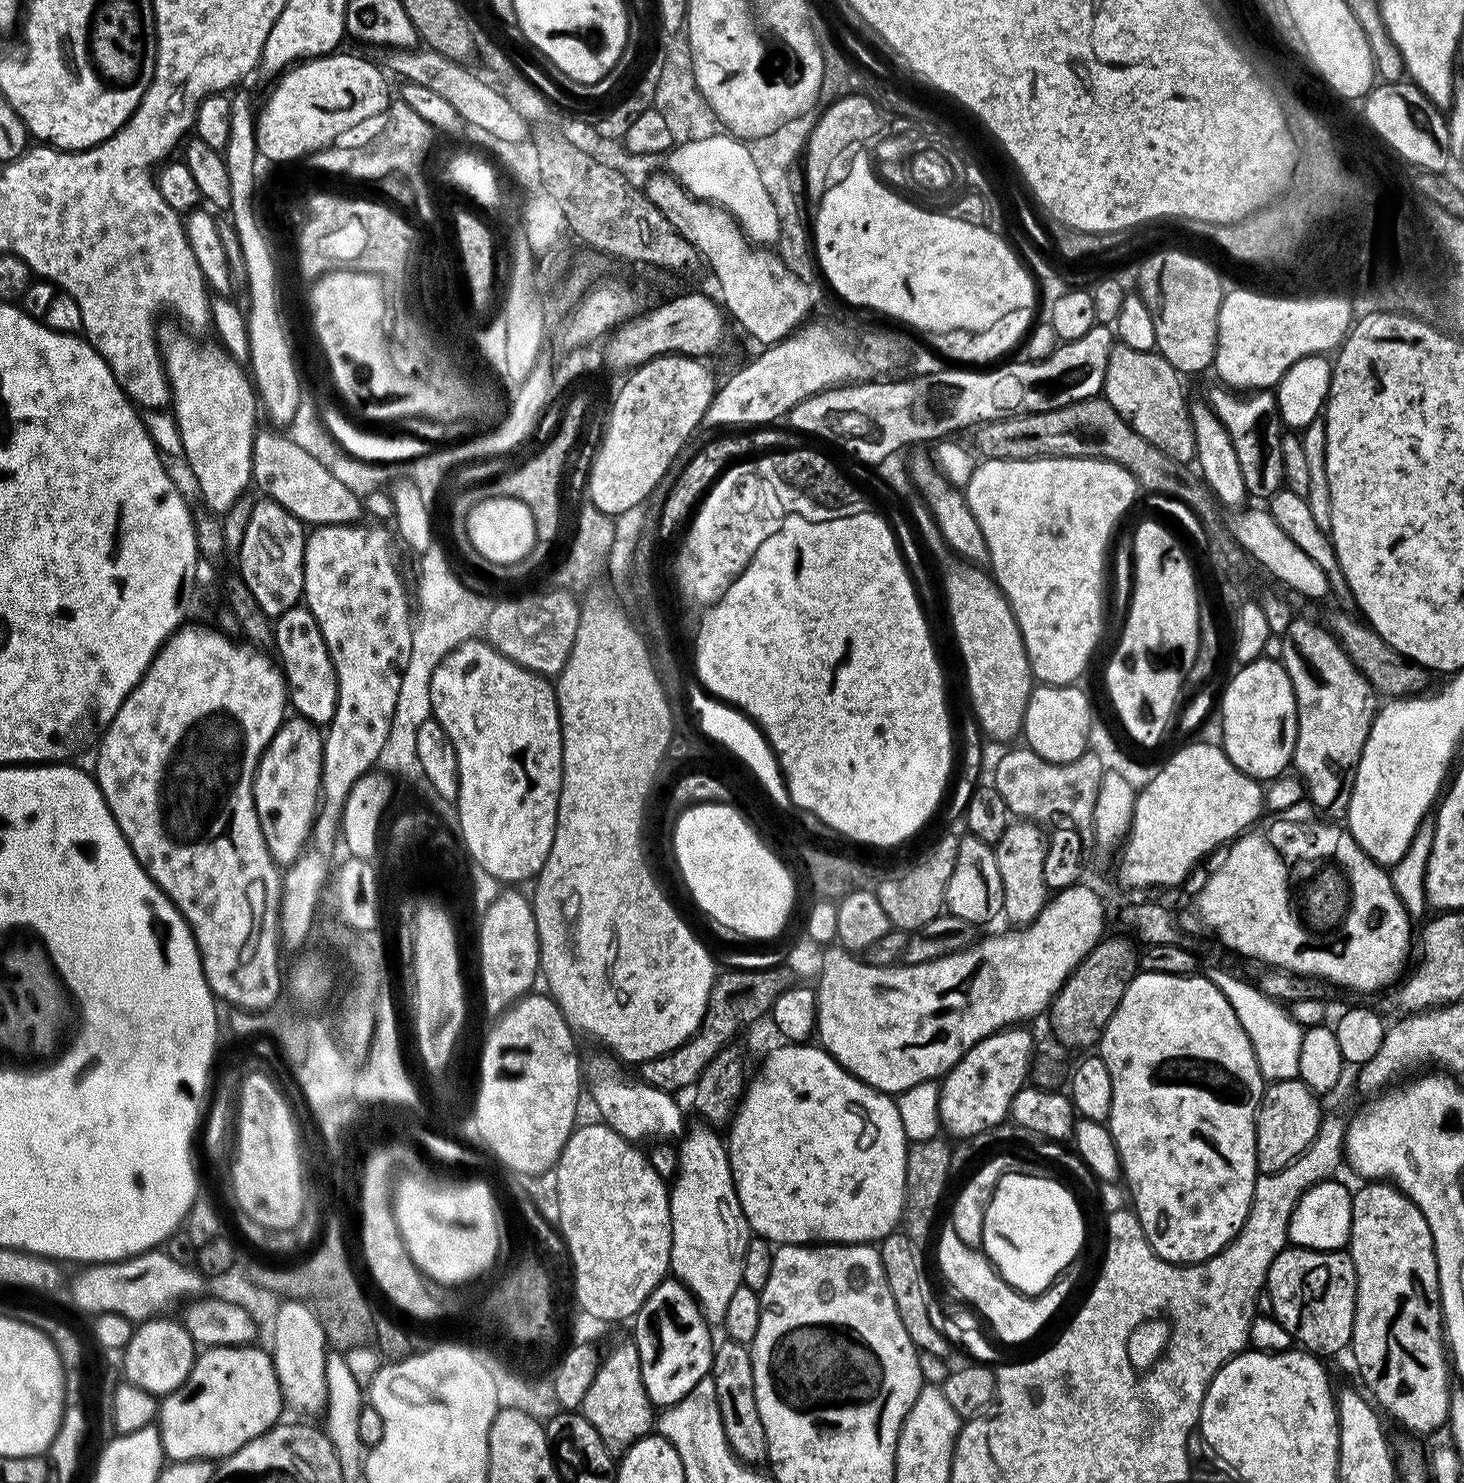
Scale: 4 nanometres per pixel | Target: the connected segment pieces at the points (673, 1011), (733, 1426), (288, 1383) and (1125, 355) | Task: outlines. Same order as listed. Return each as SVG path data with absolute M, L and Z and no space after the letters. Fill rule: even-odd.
M611 603L592 604L583 613L580 628L576 632L576 641L568 655L568 661L555 681L556 704L560 707L560 733L562 734L562 746L564 747L564 773L562 774L562 786L558 798L558 810L556 811L556 833L554 842L550 846L550 854L542 866L539 876L535 877L536 896L531 897L532 913L536 919L536 929L540 939L540 972L542 980L548 983L547 991L550 993L565 1020L572 1025L577 1033L585 1032L593 1036L600 1044L605 1044L605 1049L610 1050L611 1055L621 1062L629 1060L633 1066L639 1066L645 1060L652 1060L656 1056L664 1056L673 1052L680 1044L684 1044L692 1035L700 1029L704 1021L704 1011L710 998L710 990L715 980L716 972L709 967L708 956L701 951L699 944L692 940L685 927L689 921L677 909L669 910L664 900L660 899L663 889L656 892L648 875L645 875L644 867L641 867L640 855L637 855L636 827L637 816L640 814L641 795L651 780L652 768L656 759L660 756L660 750L664 748L668 739L668 712L665 711L664 701L657 692L656 681L648 669L645 661L644 648L641 648L640 640L628 631L627 624L616 614Z
M727 1338L721 1339L714 1348L712 1358L711 1380L716 1384L716 1397L718 1398L718 1410L722 1414L722 1430L726 1434L726 1442L732 1448L732 1454L737 1460L748 1466L763 1465L768 1458L768 1443L766 1442L766 1430L762 1426L762 1414L758 1414L758 1398L754 1394L754 1366L749 1345L739 1344Z
M286 1300L275 1309L273 1364L285 1405L308 1414L320 1413L328 1401L325 1362L328 1343L325 1330L313 1312L300 1301Z
M1118 342L1111 350L1102 396L1138 435L1183 466L1195 459L1196 439L1181 380L1181 373L1158 351L1142 352Z

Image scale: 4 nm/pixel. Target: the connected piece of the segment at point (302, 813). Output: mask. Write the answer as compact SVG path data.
M296 714L293 717L293 720L292 717L285 719L268 743L268 749L258 762L256 777L252 783L258 822L266 838L266 846L272 851L272 859L277 862L291 862L296 859L296 835L300 828L311 829L320 804L320 775L324 757L322 732L303 716Z

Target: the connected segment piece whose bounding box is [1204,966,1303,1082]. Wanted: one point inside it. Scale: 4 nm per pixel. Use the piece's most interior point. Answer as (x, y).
(1275, 1037)

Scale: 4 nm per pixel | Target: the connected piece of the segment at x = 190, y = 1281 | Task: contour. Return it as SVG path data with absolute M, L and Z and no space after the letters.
M149 1250L126 1260L96 1262L72 1284L72 1300L84 1312L109 1312L133 1322L159 1317L179 1300L191 1301L205 1291L206 1280L195 1267L180 1264L164 1250Z

